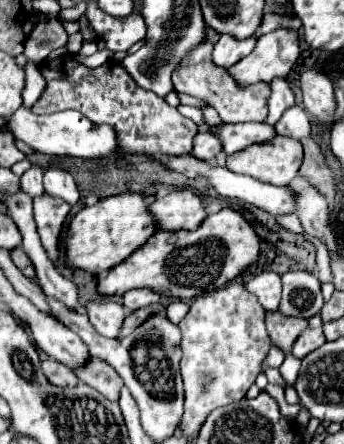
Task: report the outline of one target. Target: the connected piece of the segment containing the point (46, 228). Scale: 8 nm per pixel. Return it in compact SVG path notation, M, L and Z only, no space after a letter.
M46 193L34 199L34 219L36 219L38 235L52 263L58 263L60 259L60 233L68 213L70 213L70 205L66 205L62 199L50 197Z

